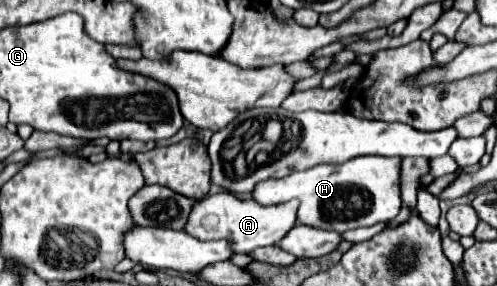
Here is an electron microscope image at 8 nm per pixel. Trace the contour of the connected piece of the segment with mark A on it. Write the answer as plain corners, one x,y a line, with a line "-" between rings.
223,190
193,204
193,212
189,214
185,230
197,240
229,240
229,244
233,244
233,252
251,254
255,248
277,244
293,228
297,206
297,200
261,206
253,200
241,200
235,194

